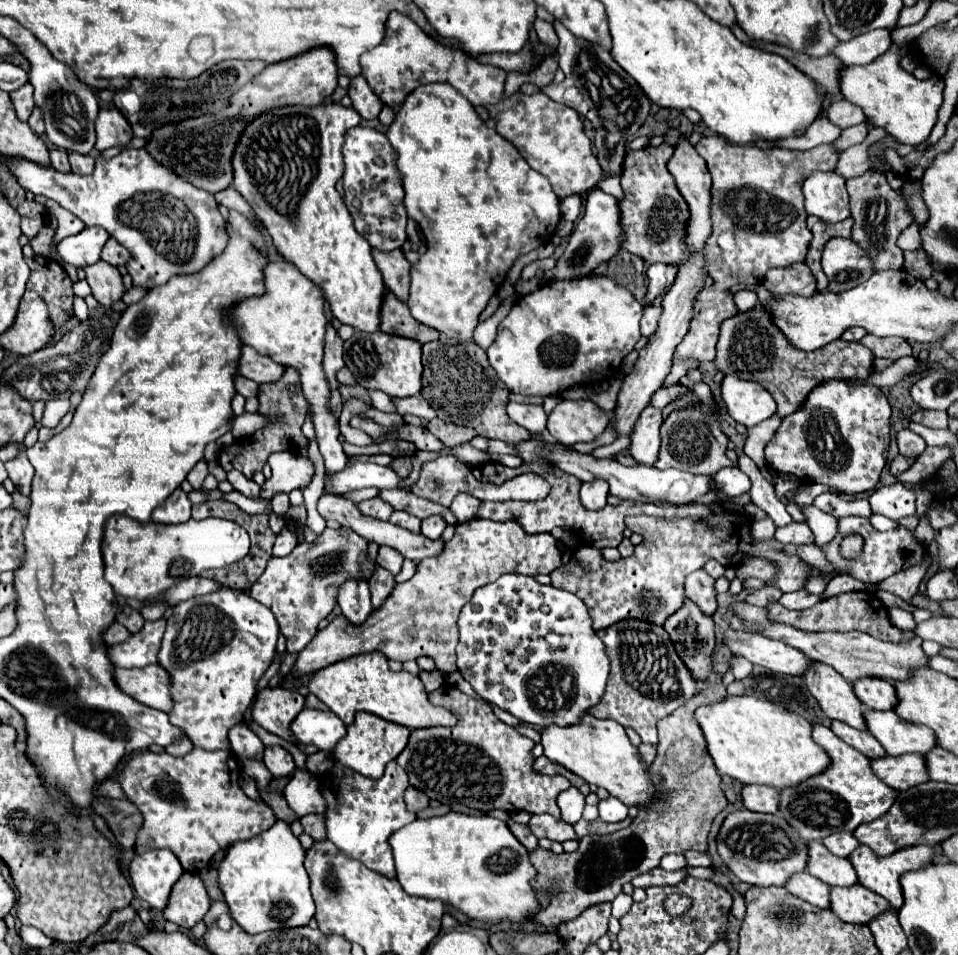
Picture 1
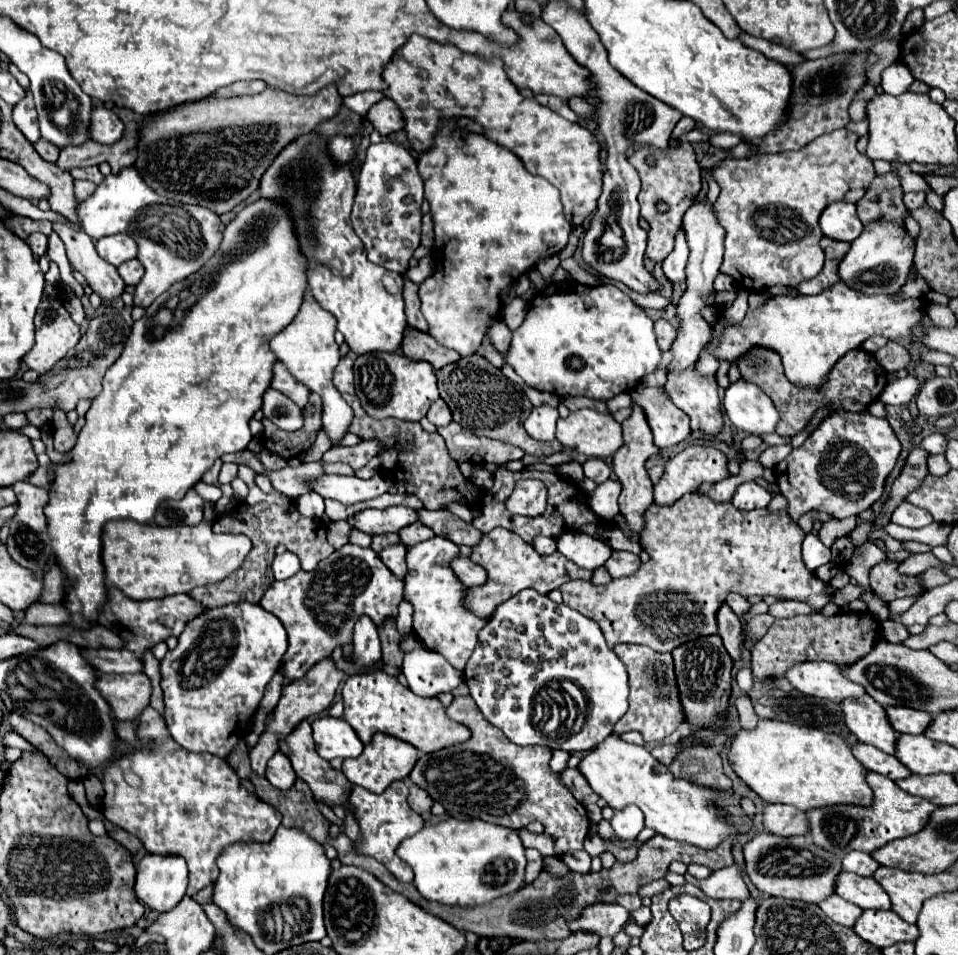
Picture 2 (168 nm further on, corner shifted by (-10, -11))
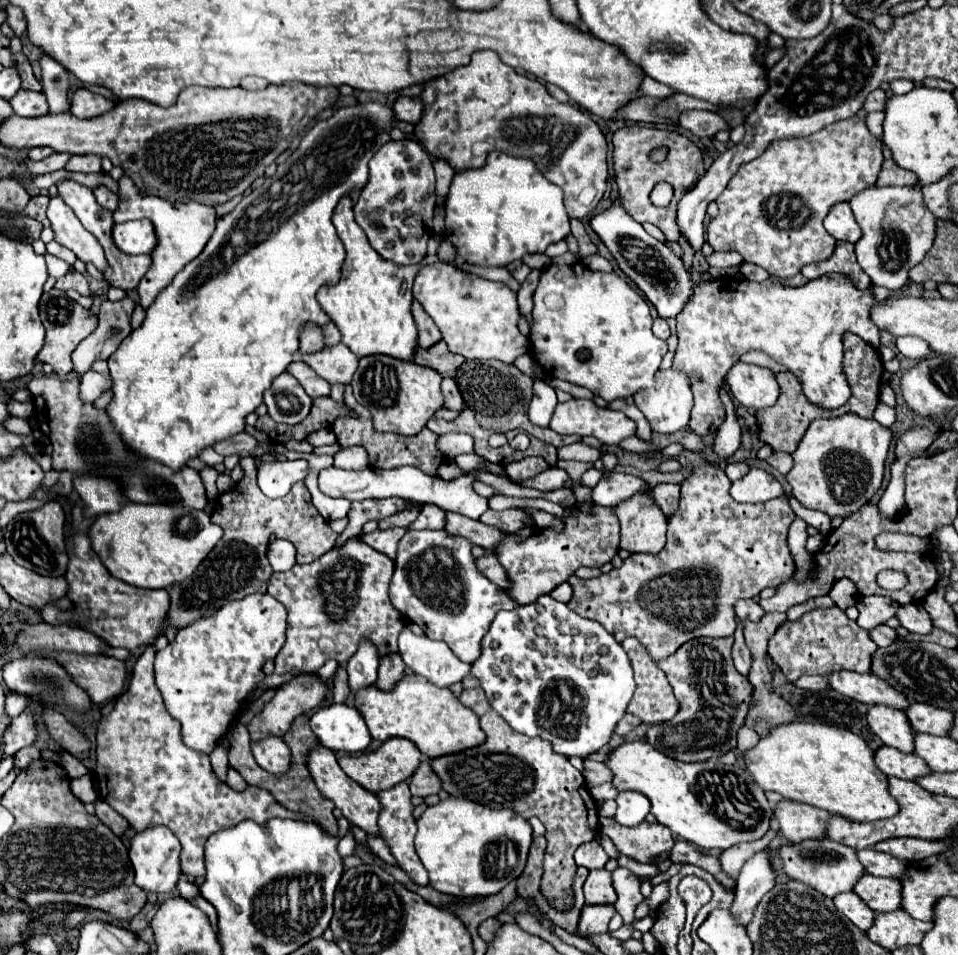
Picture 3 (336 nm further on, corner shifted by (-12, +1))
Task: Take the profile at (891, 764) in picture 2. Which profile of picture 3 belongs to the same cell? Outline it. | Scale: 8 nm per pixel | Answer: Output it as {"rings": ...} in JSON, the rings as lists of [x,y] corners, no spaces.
{"rings":[[[880,746],[874,752],[874,760],[876,766],[888,776],[916,780],[920,776],[930,774],[930,768],[916,754],[902,754],[900,750],[894,750],[890,746]]]}

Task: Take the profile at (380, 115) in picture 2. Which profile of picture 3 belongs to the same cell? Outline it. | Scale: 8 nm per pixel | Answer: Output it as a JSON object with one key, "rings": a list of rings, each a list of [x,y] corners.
{"rings":[[[400,96],[394,104],[392,104],[394,116],[402,122],[410,122],[416,124],[420,120],[422,114],[422,100],[420,98],[408,98],[408,96]]]}

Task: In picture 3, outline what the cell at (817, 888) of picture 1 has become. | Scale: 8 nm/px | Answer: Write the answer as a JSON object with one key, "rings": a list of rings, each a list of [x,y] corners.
{"rings":[[[844,892],[840,896],[832,898],[836,908],[850,920],[854,922],[860,930],[868,930],[872,926],[872,918],[874,912],[868,908],[868,904],[864,904],[864,900],[856,894],[856,892]]]}

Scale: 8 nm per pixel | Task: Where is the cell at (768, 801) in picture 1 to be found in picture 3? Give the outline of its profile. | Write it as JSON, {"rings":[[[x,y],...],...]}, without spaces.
{"rings":[[[780,800],[774,806],[774,818],[780,824],[780,834],[790,842],[802,842],[806,838],[824,838],[830,814],[822,808]]]}

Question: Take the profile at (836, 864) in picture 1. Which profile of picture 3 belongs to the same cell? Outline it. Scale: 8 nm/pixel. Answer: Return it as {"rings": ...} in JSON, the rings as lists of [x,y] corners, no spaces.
{"rings":[[[864,874],[856,882],[854,892],[876,912],[892,912],[902,908],[902,886],[898,880]]]}

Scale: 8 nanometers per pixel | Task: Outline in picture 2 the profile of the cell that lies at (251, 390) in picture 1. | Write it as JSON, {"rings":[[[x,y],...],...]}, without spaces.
{"rings":[[[274,388],[266,392],[262,412],[270,422],[274,422],[280,430],[286,430],[286,432],[296,432],[304,426],[302,408]]]}

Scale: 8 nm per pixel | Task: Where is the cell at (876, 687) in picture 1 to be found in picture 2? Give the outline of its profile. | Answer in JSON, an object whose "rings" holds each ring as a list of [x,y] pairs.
{"rings":[[[886,708],[886,714],[898,734],[924,734],[932,722],[928,712],[914,712],[912,708]]]}

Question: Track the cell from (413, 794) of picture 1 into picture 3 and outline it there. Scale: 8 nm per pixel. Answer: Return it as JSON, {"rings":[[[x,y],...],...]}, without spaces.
{"rings":[[[422,762],[418,766],[418,770],[412,774],[412,778],[408,780],[410,784],[410,792],[412,796],[430,796],[430,794],[438,794],[440,792],[440,780],[434,774],[434,770],[430,768],[428,762]]]}

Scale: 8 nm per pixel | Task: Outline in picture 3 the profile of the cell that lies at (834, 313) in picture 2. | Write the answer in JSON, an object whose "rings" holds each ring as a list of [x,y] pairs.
{"rings":[[[824,274],[816,280],[810,280],[804,286],[782,286],[778,282],[738,282],[734,278],[718,278],[714,284],[696,286],[692,300],[682,308],[680,316],[676,316],[678,326],[678,348],[674,354],[672,370],[684,372],[690,380],[690,388],[694,392],[694,410],[690,418],[690,430],[704,436],[712,434],[726,420],[724,404],[718,396],[718,388],[722,386],[724,374],[740,360],[742,354],[750,350],[762,350],[772,356],[778,364],[786,366],[802,384],[804,396],[820,406],[820,408],[840,408],[848,396],[850,388],[846,378],[842,378],[842,336],[844,332],[858,334],[875,348],[880,345],[880,337],[874,337],[874,324],[870,320],[870,310],[878,304],[872,296],[872,286],[860,290],[852,284],[844,274]]]}

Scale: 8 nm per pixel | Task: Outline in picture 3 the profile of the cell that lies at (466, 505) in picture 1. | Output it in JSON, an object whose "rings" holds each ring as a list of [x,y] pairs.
{"rings":[[[384,498],[384,500],[362,500],[362,502],[352,502],[352,508],[348,512],[348,528],[338,536],[336,544],[344,544],[348,538],[354,538],[362,532],[362,526],[370,520],[384,520],[388,516],[394,516],[398,512],[408,510],[410,506],[422,506],[410,500],[400,500],[400,498]]]}

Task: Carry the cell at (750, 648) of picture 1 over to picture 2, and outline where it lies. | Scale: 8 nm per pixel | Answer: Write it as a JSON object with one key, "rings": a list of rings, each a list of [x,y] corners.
{"rings":[[[826,662],[798,664],[790,668],[790,672],[786,672],[786,678],[802,694],[832,700],[838,704],[866,694],[866,690],[860,684],[848,680],[838,666],[826,664]]]}

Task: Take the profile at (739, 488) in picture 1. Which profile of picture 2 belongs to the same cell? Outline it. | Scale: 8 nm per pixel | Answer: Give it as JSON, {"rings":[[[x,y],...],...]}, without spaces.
{"rings":[[[746,482],[736,488],[732,504],[738,510],[756,510],[756,508],[766,508],[770,500],[772,494],[764,486],[760,486],[758,482]]]}

